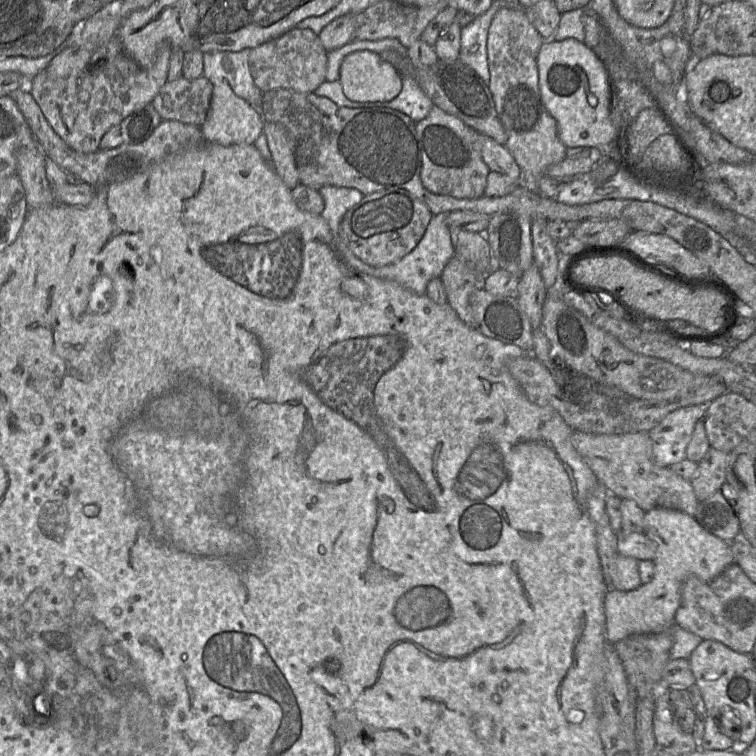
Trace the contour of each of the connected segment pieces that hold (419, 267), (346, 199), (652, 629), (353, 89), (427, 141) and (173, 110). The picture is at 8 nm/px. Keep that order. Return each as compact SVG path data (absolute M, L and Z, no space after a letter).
M442 214L432 215L422 239L411 252L398 261L385 266L374 267L363 263L338 239L336 239L336 249L352 270L373 277L395 281L418 295L425 293L428 282L433 278L439 277L448 261L454 256L451 232Z
M324 186L319 189L324 201L324 209L320 214L327 221L334 234L345 213L359 203L364 194L357 189L336 186Z
M655 508L645 512L644 523L644 535L657 544L654 577L636 590L607 592L604 602L606 637L612 644L632 634L656 634L672 627L685 580L695 576L702 581L711 581L733 564L730 542L710 534L684 512Z
M365 50L345 57L338 81L345 96L354 102L390 101L402 89L397 69L379 54Z
M433 106L429 114L416 122L421 152L421 182L430 192L459 199L481 196L491 171L477 148L477 132L460 119Z
M205 76L167 81L152 101L163 120L201 126L208 114L213 83Z

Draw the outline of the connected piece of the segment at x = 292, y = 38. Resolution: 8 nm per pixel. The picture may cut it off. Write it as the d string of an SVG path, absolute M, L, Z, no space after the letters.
M293 28L283 35L252 49L249 68L256 86L263 92L273 89L291 89L313 92L326 81L328 55L319 36L311 29Z

